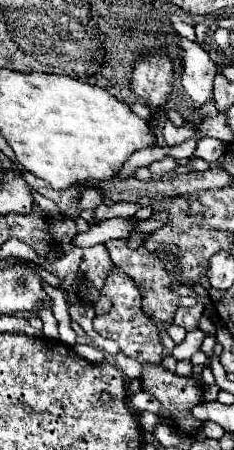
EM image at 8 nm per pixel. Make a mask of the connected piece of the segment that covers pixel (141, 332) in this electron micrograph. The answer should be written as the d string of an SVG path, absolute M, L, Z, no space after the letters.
M113 266L113 270L105 278L101 294L111 300L111 310L105 314L97 314L93 318L95 332L99 332L99 336L103 338L115 340L125 356L131 356L143 364L161 364L163 358L161 336L157 326L151 322L151 318L147 318L141 310L141 294L137 284L127 274L123 274L117 266Z

